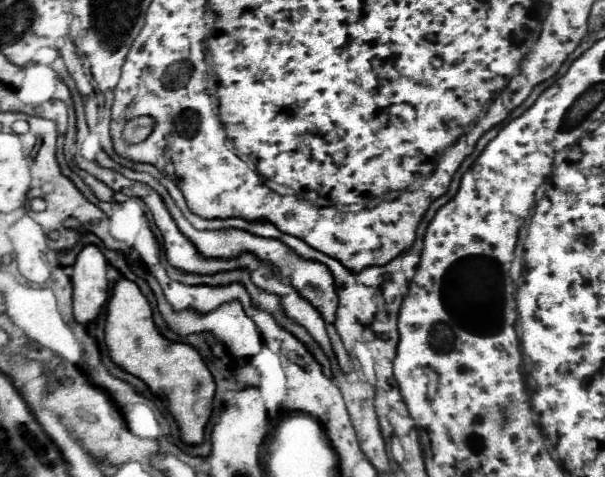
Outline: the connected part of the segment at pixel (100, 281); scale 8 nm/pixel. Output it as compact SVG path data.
M87 245L73 265L73 313L75 321L95 323L103 305L107 303L107 261L103 253Z

